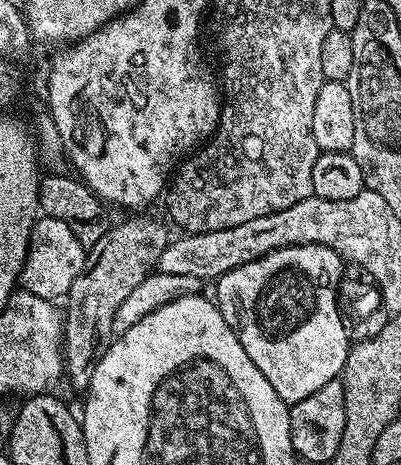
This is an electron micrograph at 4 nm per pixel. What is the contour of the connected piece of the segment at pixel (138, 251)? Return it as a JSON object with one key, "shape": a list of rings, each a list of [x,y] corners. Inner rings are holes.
{"shape":[[[141,215],[130,216],[133,217],[130,221],[121,221],[118,225],[116,222],[106,231],[103,239],[99,239],[99,243],[87,250],[85,270],[79,275],[79,279],[75,279],[75,283],[71,283],[67,298],[69,306],[64,306],[63,309],[63,369],[67,374],[67,381],[69,377],[70,383],[81,391],[88,390],[97,361],[111,344],[115,333],[113,320],[115,311],[119,311],[119,303],[123,303],[123,299],[127,299],[127,295],[131,295],[131,291],[135,291],[135,287],[139,287],[139,283],[143,283],[143,279],[149,276],[159,255],[163,255],[171,240],[170,226],[164,220],[161,222],[153,217],[137,216]]]}

